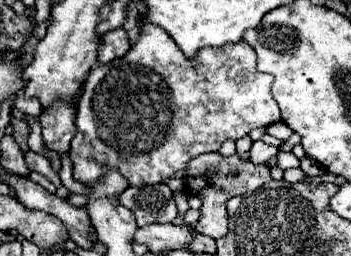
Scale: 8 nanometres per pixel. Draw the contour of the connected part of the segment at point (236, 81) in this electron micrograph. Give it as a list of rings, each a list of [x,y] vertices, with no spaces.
[[[140,22],[140,38],[138,38],[136,46],[132,46],[128,50],[128,54],[124,54],[122,58],[108,62],[108,64],[102,64],[102,66],[96,66],[84,82],[84,92],[82,92],[78,106],[76,106],[78,134],[74,136],[72,148],[70,148],[70,160],[74,166],[74,180],[84,184],[84,186],[94,186],[104,176],[106,168],[120,172],[128,180],[130,186],[160,184],[168,178],[174,178],[176,172],[186,170],[186,166],[192,158],[196,158],[204,152],[218,152],[218,148],[222,146],[224,140],[238,140],[238,138],[248,136],[254,128],[266,128],[274,122],[280,122],[280,110],[278,110],[276,100],[270,96],[270,86],[272,86],[272,76],[256,70],[256,52],[246,42],[232,44],[232,48],[204,48],[204,52],[200,52],[200,56],[196,56],[196,60],[184,60],[184,54],[180,52],[180,48],[176,48],[176,44],[172,44],[172,38],[162,28]]]

